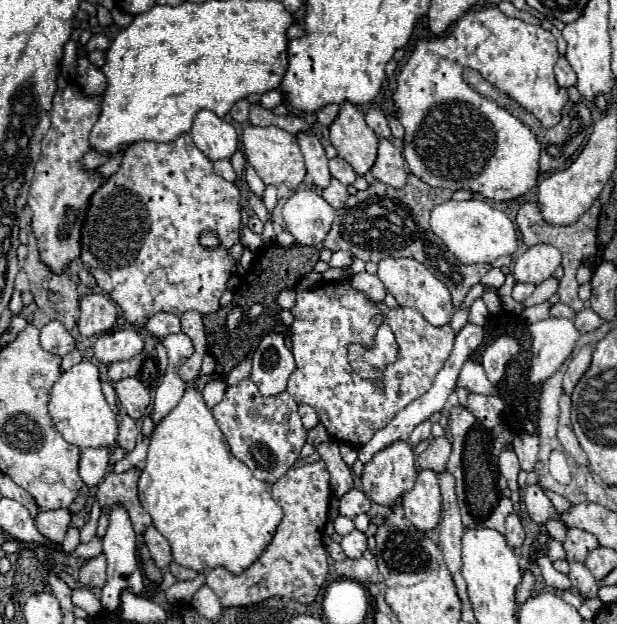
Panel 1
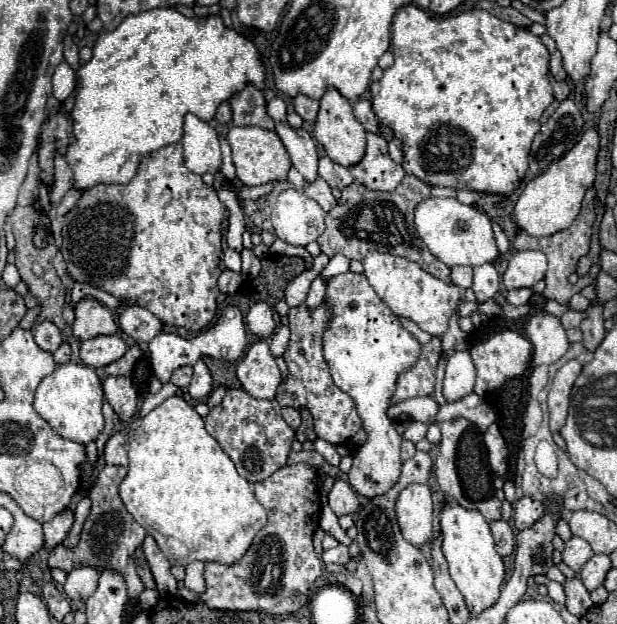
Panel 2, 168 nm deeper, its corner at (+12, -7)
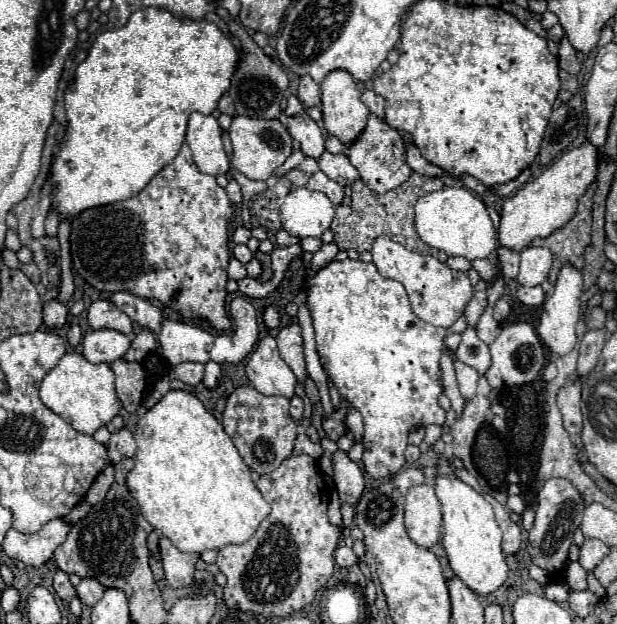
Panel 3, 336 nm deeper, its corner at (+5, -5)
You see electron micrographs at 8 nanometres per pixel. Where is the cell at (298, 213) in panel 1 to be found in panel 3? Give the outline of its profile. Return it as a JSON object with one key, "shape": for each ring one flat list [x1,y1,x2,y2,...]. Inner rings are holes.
{"shape":[[307,187,293,189,281,207,281,223,289,235,295,237,321,237,329,229,335,205,325,193,309,191]]}

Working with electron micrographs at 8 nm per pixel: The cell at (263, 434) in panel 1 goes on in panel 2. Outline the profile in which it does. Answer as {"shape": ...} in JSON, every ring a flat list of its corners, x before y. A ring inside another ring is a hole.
{"shape":[[228,389,224,401,212,407,208,417,204,419,206,431,220,443,222,451,234,461,238,475,250,483,264,481,286,465,296,433,290,425,286,425,280,411,282,407,274,399,254,399,244,389]]}

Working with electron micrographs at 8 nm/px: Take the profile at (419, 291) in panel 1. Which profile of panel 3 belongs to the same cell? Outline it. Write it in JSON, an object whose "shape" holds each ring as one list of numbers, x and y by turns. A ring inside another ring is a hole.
{"shape":[[387,237,375,239,371,253,375,267,383,277,397,279,403,283,417,317,435,327,451,327,463,315,463,309,471,301,473,293,473,285,469,283,467,273,453,271,447,263,441,263,431,255,419,255,415,251,409,251,401,243,395,243]]}

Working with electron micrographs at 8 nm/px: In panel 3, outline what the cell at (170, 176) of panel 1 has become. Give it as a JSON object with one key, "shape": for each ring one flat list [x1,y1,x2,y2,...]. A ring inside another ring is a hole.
{"shape":[[183,145,173,163,161,169,149,185,135,197,97,209,87,209,71,221,71,255,77,273,99,291,129,291,143,299,157,299,175,307,185,319,205,317,215,329,229,331,231,323,225,311,225,283,229,265,227,223,231,219,231,201,213,175,197,169,189,145]]}

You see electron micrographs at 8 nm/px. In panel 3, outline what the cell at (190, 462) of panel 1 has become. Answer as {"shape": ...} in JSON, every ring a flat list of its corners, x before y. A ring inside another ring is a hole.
{"shape":[[169,391,165,397,161,397,161,401,139,419,135,441,135,467,127,475,127,487,133,499,139,503,143,517,165,537,169,537,177,549,201,553,205,549,221,549,229,543,245,543,253,537,259,523,269,515,271,507,255,487,251,469,241,459,223,425,193,393]]}

